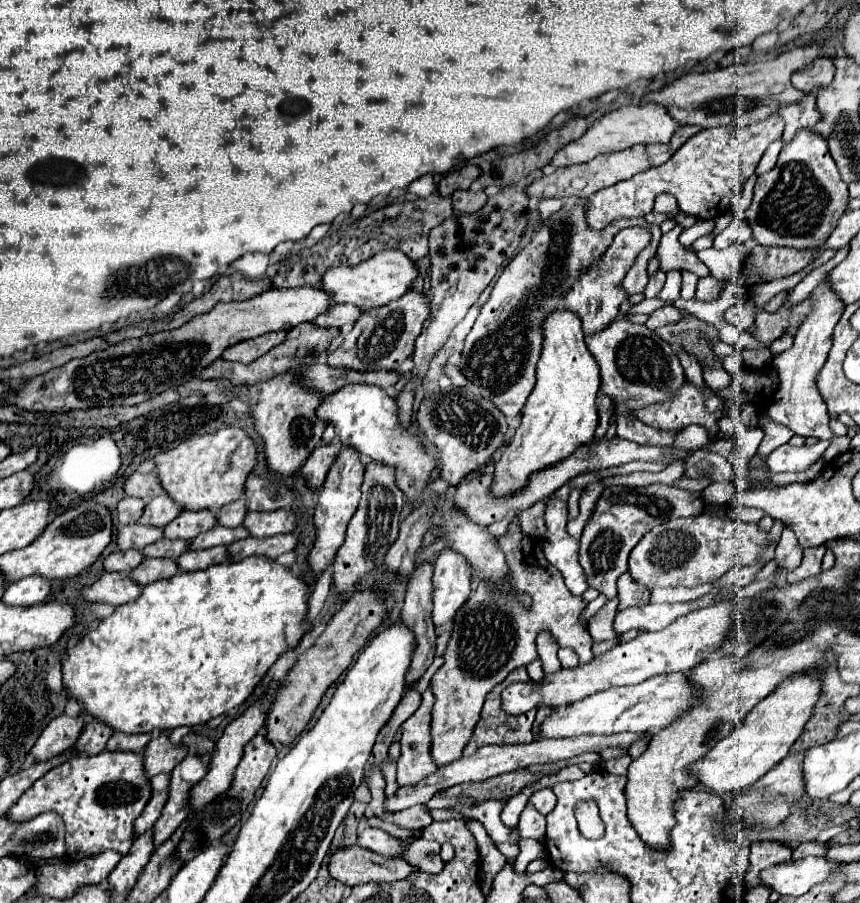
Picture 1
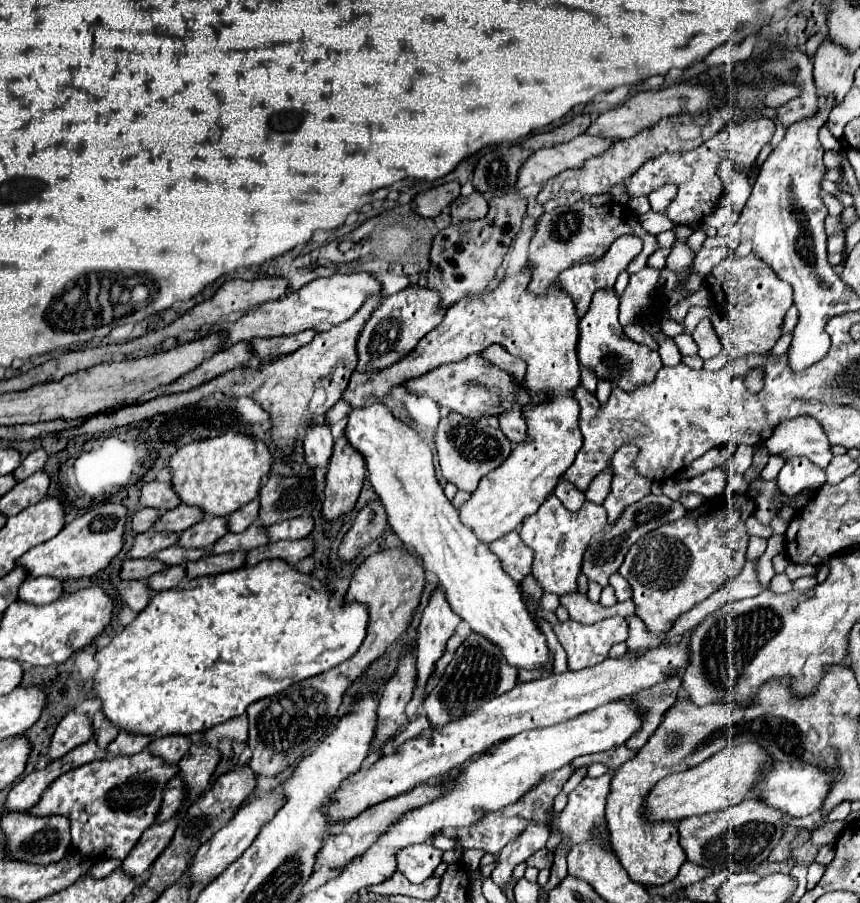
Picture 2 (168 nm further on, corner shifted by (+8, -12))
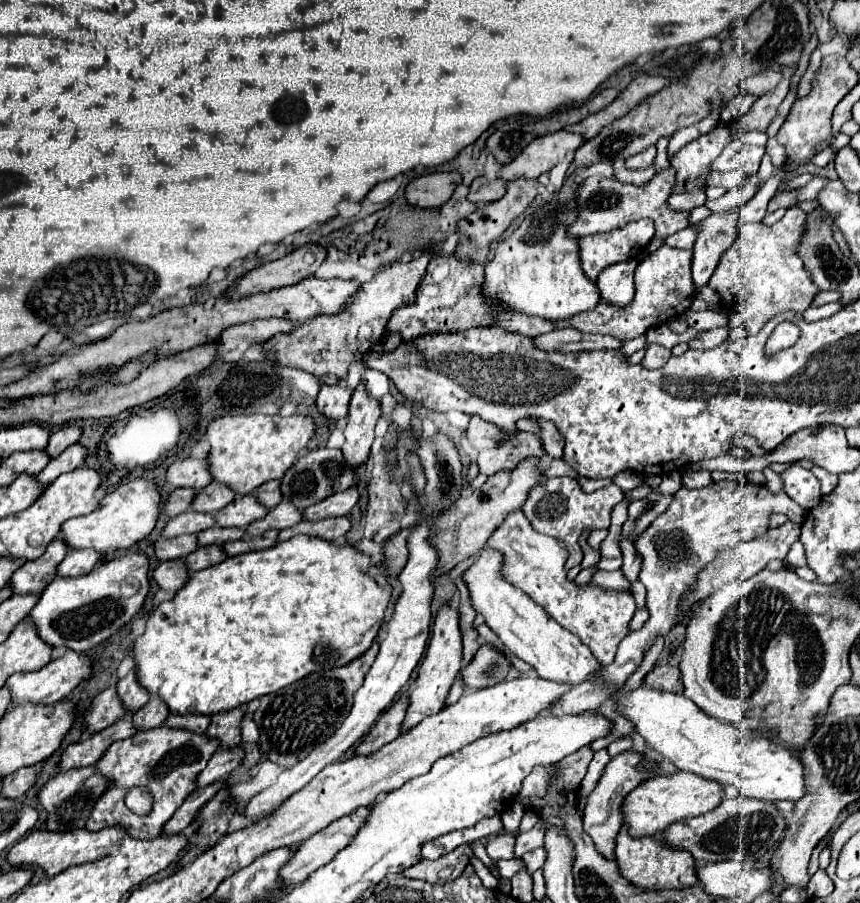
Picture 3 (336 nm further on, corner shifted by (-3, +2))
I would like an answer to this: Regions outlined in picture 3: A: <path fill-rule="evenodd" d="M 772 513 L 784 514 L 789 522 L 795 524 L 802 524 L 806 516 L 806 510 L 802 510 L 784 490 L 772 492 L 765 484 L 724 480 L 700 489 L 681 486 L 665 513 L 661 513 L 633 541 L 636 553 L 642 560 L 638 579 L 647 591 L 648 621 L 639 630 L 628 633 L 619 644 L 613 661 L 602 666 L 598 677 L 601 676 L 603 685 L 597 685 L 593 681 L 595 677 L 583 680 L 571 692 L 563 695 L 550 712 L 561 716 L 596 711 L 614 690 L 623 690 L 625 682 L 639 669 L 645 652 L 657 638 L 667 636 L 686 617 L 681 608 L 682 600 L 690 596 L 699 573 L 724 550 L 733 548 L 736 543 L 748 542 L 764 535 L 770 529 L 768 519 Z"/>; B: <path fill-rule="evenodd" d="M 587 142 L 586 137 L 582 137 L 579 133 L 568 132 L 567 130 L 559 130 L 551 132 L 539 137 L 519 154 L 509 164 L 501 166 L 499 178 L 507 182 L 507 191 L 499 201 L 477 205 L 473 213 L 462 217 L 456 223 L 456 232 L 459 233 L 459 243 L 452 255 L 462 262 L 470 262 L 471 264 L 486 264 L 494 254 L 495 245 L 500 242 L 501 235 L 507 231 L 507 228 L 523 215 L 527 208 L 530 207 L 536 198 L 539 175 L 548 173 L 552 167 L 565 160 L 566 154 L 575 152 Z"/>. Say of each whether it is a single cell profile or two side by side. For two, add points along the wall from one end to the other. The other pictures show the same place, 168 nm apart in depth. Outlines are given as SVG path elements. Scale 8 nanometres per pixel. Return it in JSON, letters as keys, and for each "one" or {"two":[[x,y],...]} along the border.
{"A":"one","B":{"two":[[536,179],[515,178],[507,182]]}}

